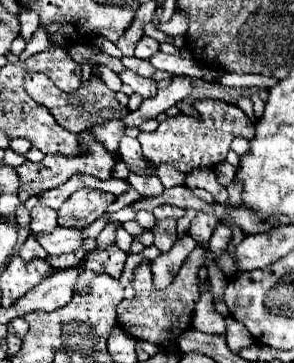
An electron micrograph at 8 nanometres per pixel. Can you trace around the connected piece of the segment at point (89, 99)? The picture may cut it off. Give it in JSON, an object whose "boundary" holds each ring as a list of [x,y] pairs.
{"boundary":[[[27,73],[23,77],[23,85],[25,85],[25,91],[33,97],[33,101],[45,105],[49,109],[49,113],[55,117],[55,121],[75,135],[81,133],[83,129],[89,129],[95,123],[103,123],[109,119],[121,119],[129,113],[127,107],[123,107],[115,99],[115,93],[97,75],[93,75],[85,85],[81,85],[73,93],[65,93],[65,91],[57,89],[57,85],[51,83],[51,79],[45,77],[43,73]]]}

